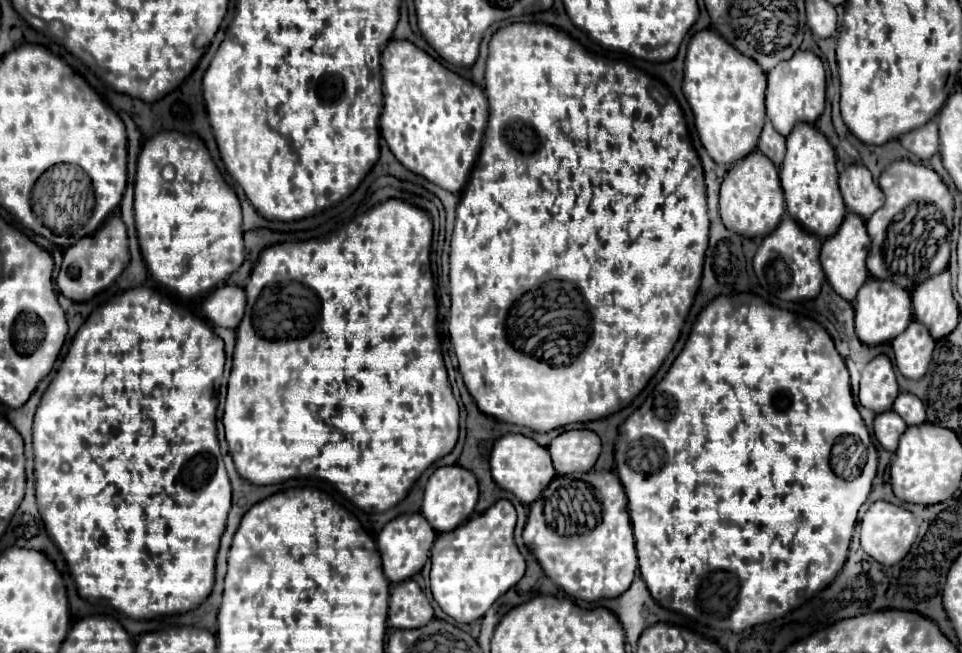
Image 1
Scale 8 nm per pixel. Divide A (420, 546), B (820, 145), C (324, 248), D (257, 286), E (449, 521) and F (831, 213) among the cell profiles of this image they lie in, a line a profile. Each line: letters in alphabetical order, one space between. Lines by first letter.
A
B F
C D
E

